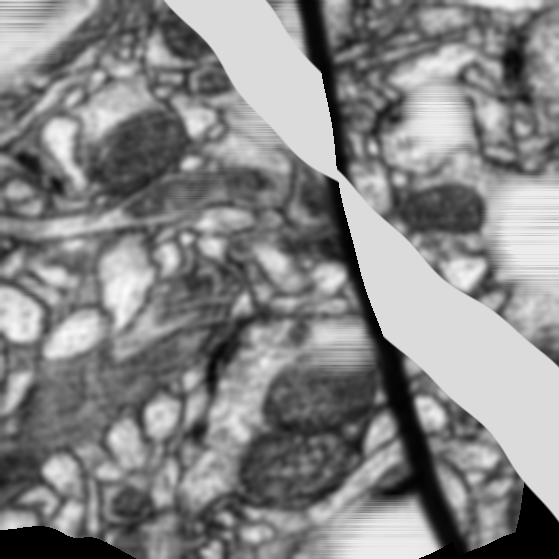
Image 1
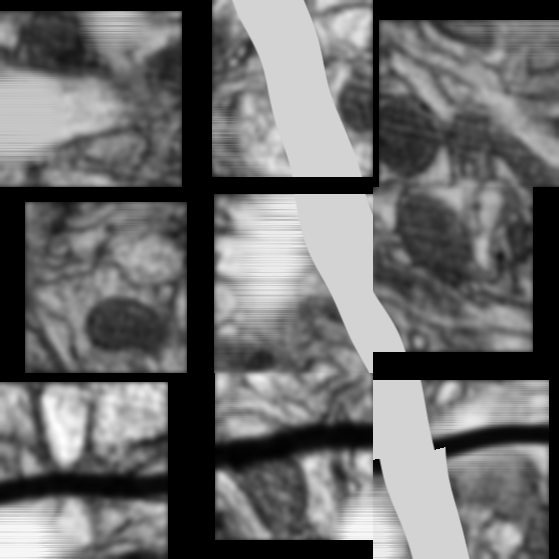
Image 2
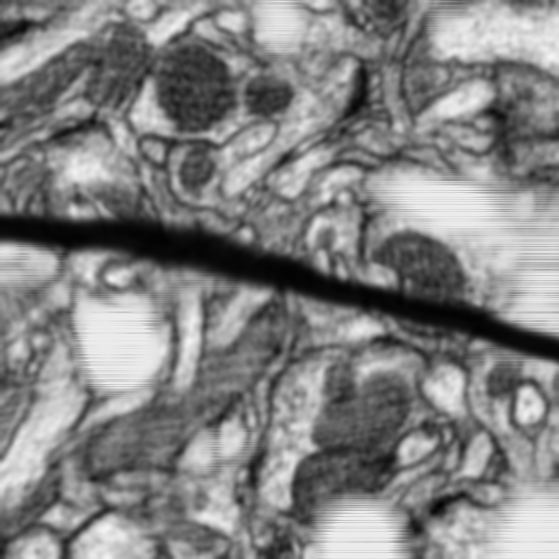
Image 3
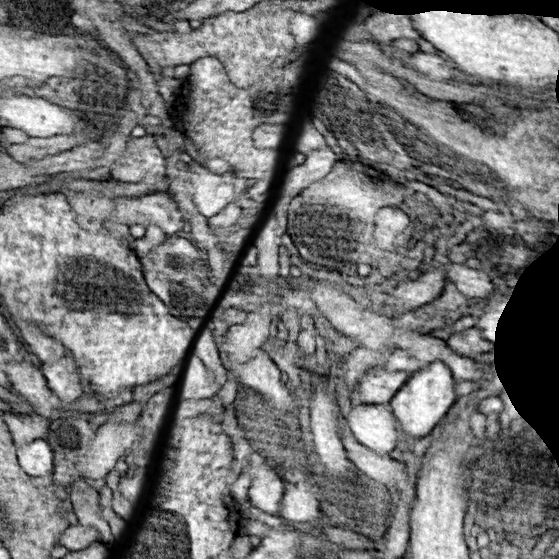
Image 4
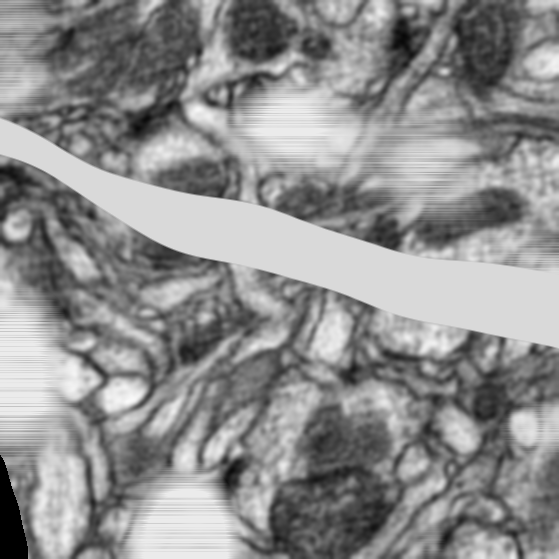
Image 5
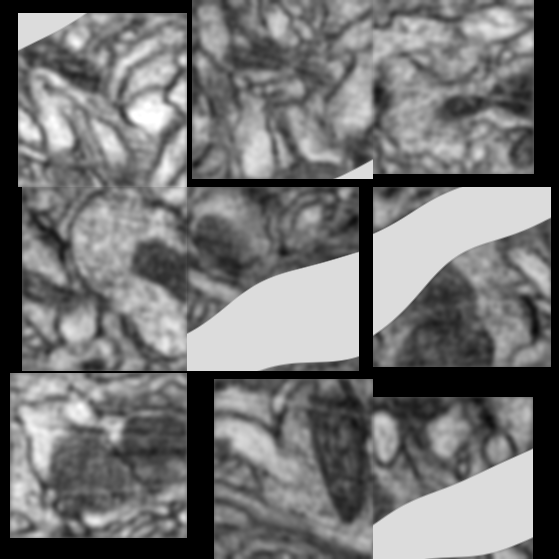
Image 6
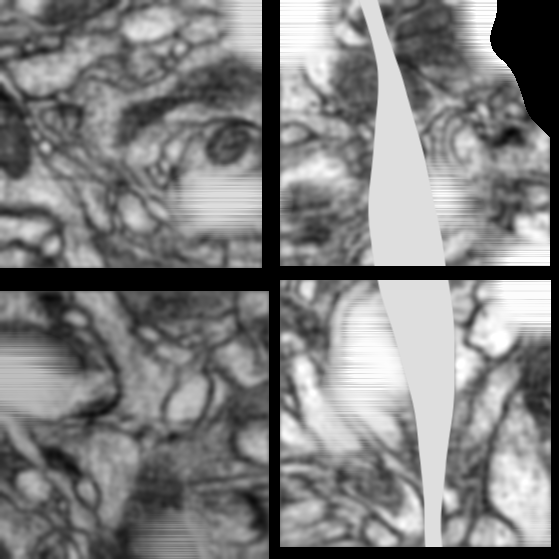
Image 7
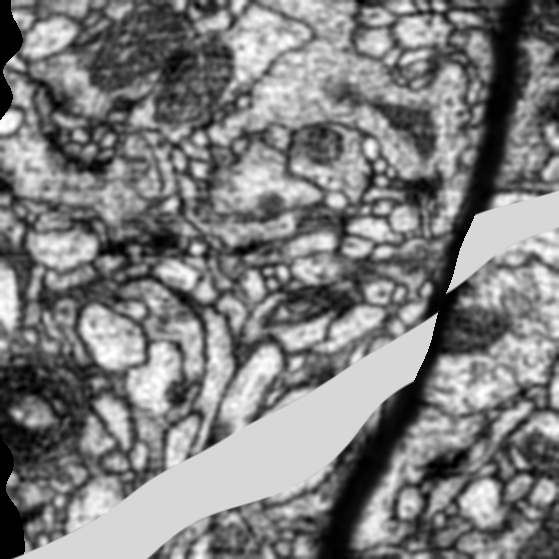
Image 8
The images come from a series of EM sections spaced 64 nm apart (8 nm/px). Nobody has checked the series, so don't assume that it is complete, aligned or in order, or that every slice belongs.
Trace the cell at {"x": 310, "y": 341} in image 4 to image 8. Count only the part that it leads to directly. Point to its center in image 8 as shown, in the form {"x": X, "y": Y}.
{"x": 251, "y": 282}

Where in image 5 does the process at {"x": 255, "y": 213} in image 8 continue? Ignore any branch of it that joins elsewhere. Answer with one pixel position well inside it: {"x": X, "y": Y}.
{"x": 177, "y": 177}

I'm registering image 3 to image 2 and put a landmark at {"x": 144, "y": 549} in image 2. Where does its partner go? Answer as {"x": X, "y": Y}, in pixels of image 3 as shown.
{"x": 430, "y": 501}

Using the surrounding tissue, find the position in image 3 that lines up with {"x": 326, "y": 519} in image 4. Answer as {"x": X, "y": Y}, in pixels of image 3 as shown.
{"x": 172, "y": 461}

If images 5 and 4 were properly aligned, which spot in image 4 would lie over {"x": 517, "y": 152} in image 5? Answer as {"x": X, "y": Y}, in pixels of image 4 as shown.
{"x": 67, "y": 212}

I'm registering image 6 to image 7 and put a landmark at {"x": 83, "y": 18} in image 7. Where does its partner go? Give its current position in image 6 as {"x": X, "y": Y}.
{"x": 419, "y": 0}

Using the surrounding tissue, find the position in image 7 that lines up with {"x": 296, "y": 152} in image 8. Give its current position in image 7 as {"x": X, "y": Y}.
{"x": 256, "y": 151}

